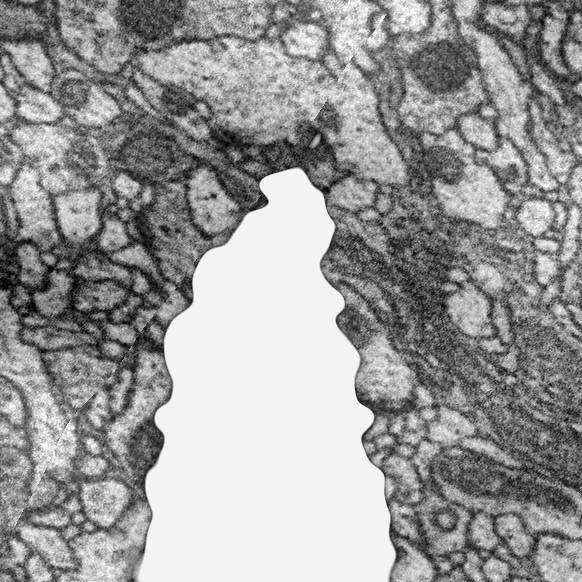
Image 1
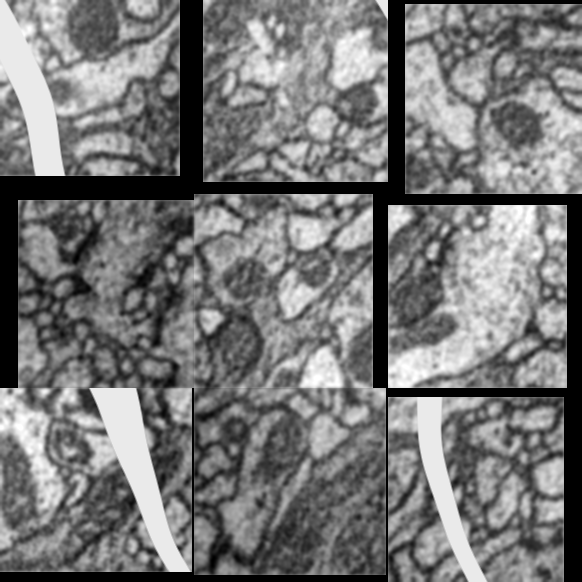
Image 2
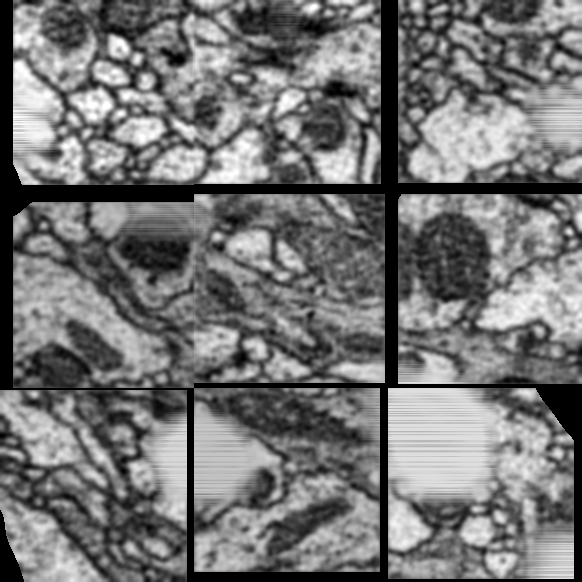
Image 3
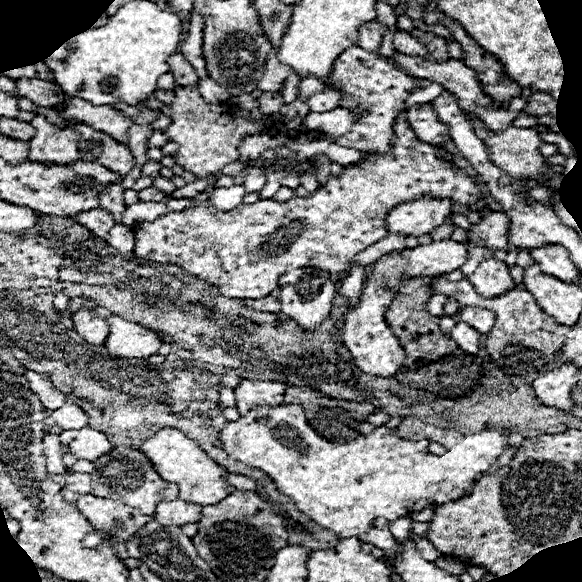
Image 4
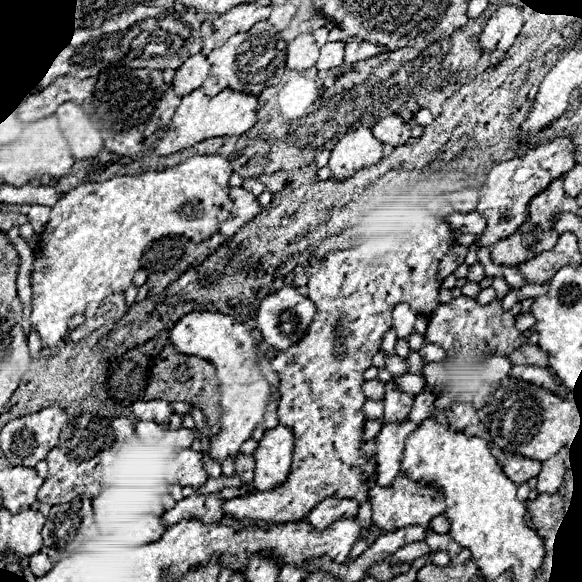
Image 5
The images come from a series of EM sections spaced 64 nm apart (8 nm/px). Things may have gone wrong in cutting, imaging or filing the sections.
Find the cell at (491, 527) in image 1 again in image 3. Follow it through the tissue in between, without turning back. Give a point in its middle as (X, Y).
(562, 61)

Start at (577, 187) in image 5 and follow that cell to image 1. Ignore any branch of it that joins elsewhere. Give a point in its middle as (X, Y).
(511, 528)

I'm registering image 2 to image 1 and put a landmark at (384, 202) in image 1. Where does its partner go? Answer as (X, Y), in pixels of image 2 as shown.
(147, 556)

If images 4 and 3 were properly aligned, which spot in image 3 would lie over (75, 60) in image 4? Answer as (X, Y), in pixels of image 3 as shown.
(507, 133)

